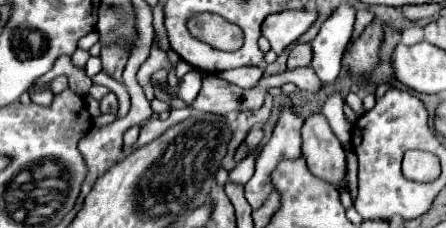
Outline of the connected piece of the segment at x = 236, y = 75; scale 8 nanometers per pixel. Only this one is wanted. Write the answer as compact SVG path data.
M242 66L242 68L232 68L226 72L220 72L220 76L232 84L238 84L240 88L252 88L260 82L264 68L256 66Z

